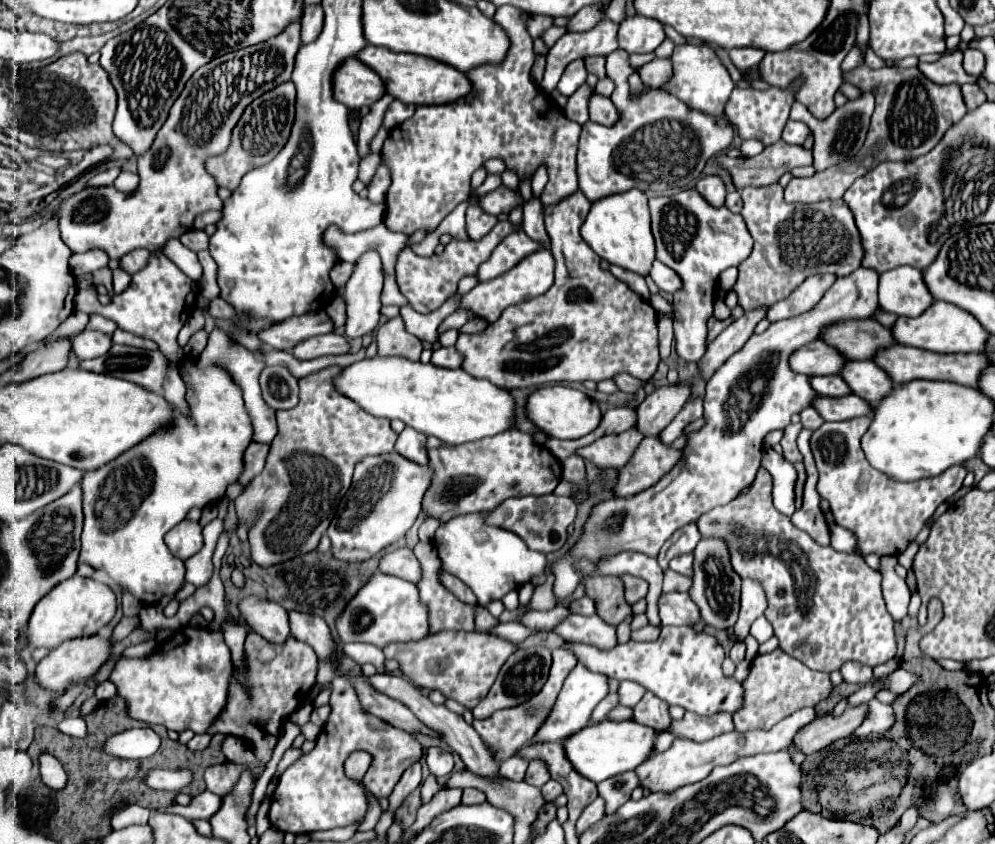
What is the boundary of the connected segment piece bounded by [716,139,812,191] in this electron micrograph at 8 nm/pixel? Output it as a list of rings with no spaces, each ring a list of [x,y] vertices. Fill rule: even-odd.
[[[781,139],[774,145],[764,147],[764,151],[756,157],[730,159],[720,153],[716,163],[730,173],[736,191],[742,191],[742,187],[766,187],[770,183],[778,183],[784,173],[796,167],[812,165],[812,151],[806,151],[800,145],[785,144],[783,147]]]

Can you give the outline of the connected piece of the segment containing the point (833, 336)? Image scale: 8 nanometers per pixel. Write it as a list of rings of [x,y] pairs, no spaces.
[[[876,319],[836,323],[822,333],[822,339],[842,351],[846,359],[856,361],[872,361],[880,349],[896,345],[892,331]]]

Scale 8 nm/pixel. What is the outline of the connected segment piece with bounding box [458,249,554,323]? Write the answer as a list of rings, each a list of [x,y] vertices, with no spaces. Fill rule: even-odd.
[[[540,249],[540,251],[530,253],[528,257],[524,257],[510,271],[506,271],[506,273],[490,279],[490,281],[480,281],[472,291],[468,291],[466,295],[460,297],[458,309],[472,311],[476,317],[492,323],[500,317],[500,313],[508,305],[516,305],[516,303],[526,301],[530,297],[538,297],[538,295],[546,293],[552,283],[554,283],[554,257],[548,249]]]

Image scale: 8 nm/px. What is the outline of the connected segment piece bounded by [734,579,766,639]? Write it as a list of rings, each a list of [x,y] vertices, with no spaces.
[[[744,579],[742,581],[742,597],[740,597],[740,617],[734,625],[734,631],[738,635],[738,639],[748,635],[750,625],[754,623],[754,619],[762,617],[766,611],[766,597],[762,587],[752,581],[752,579]]]

